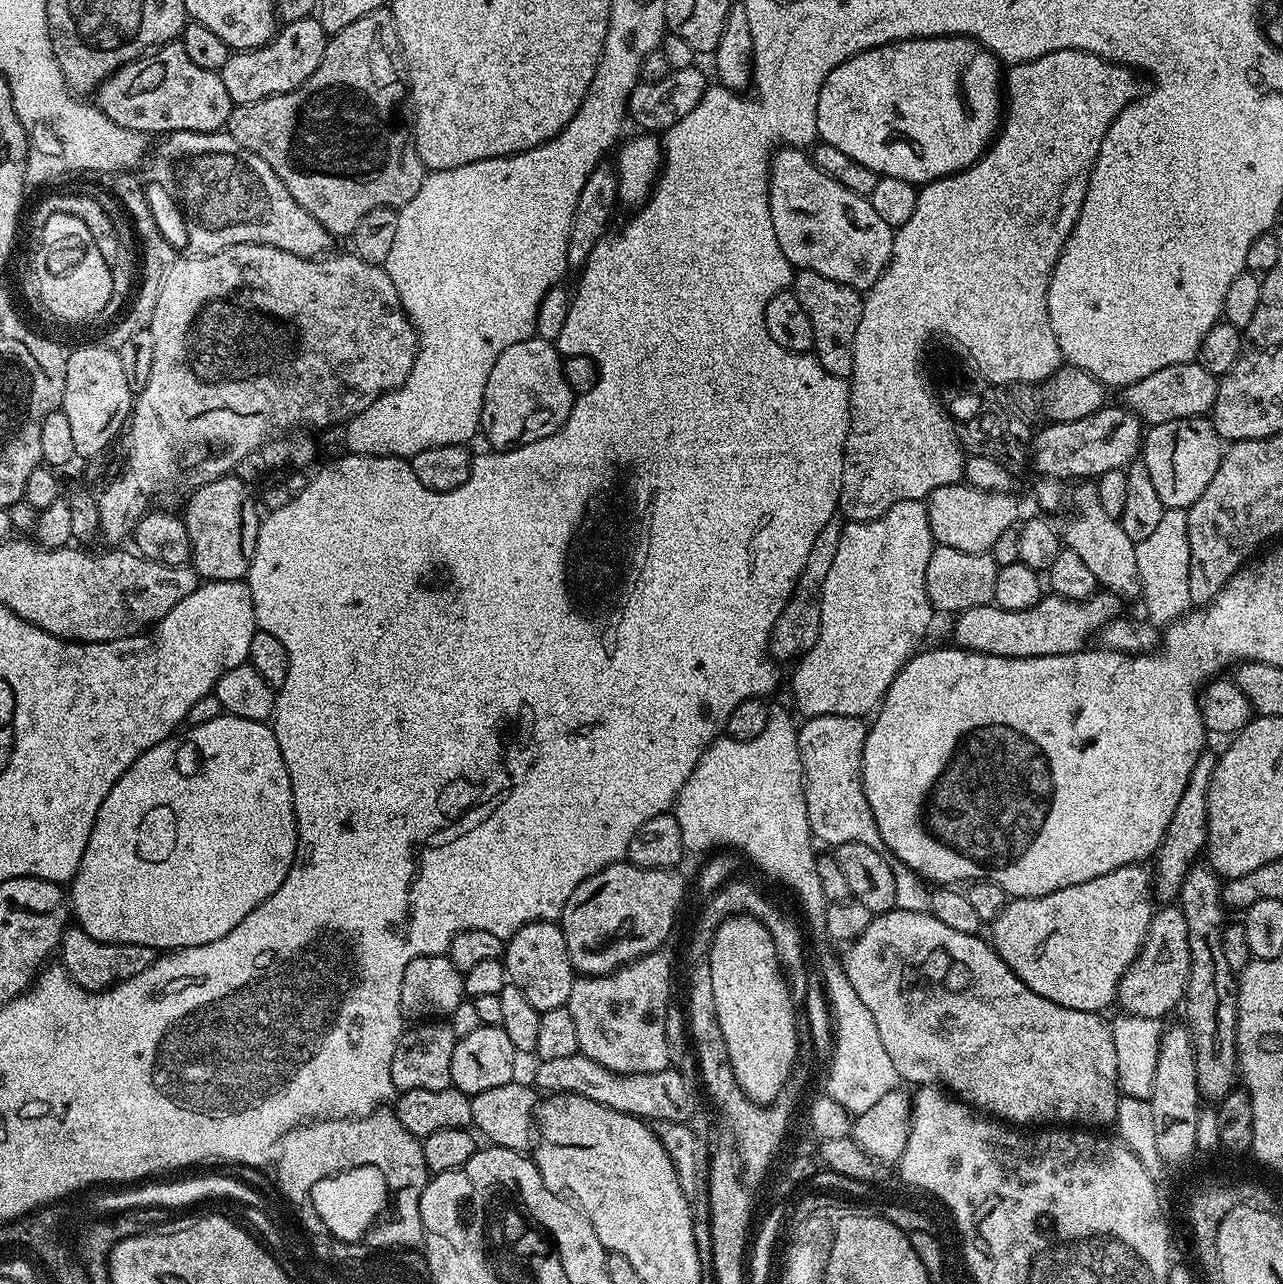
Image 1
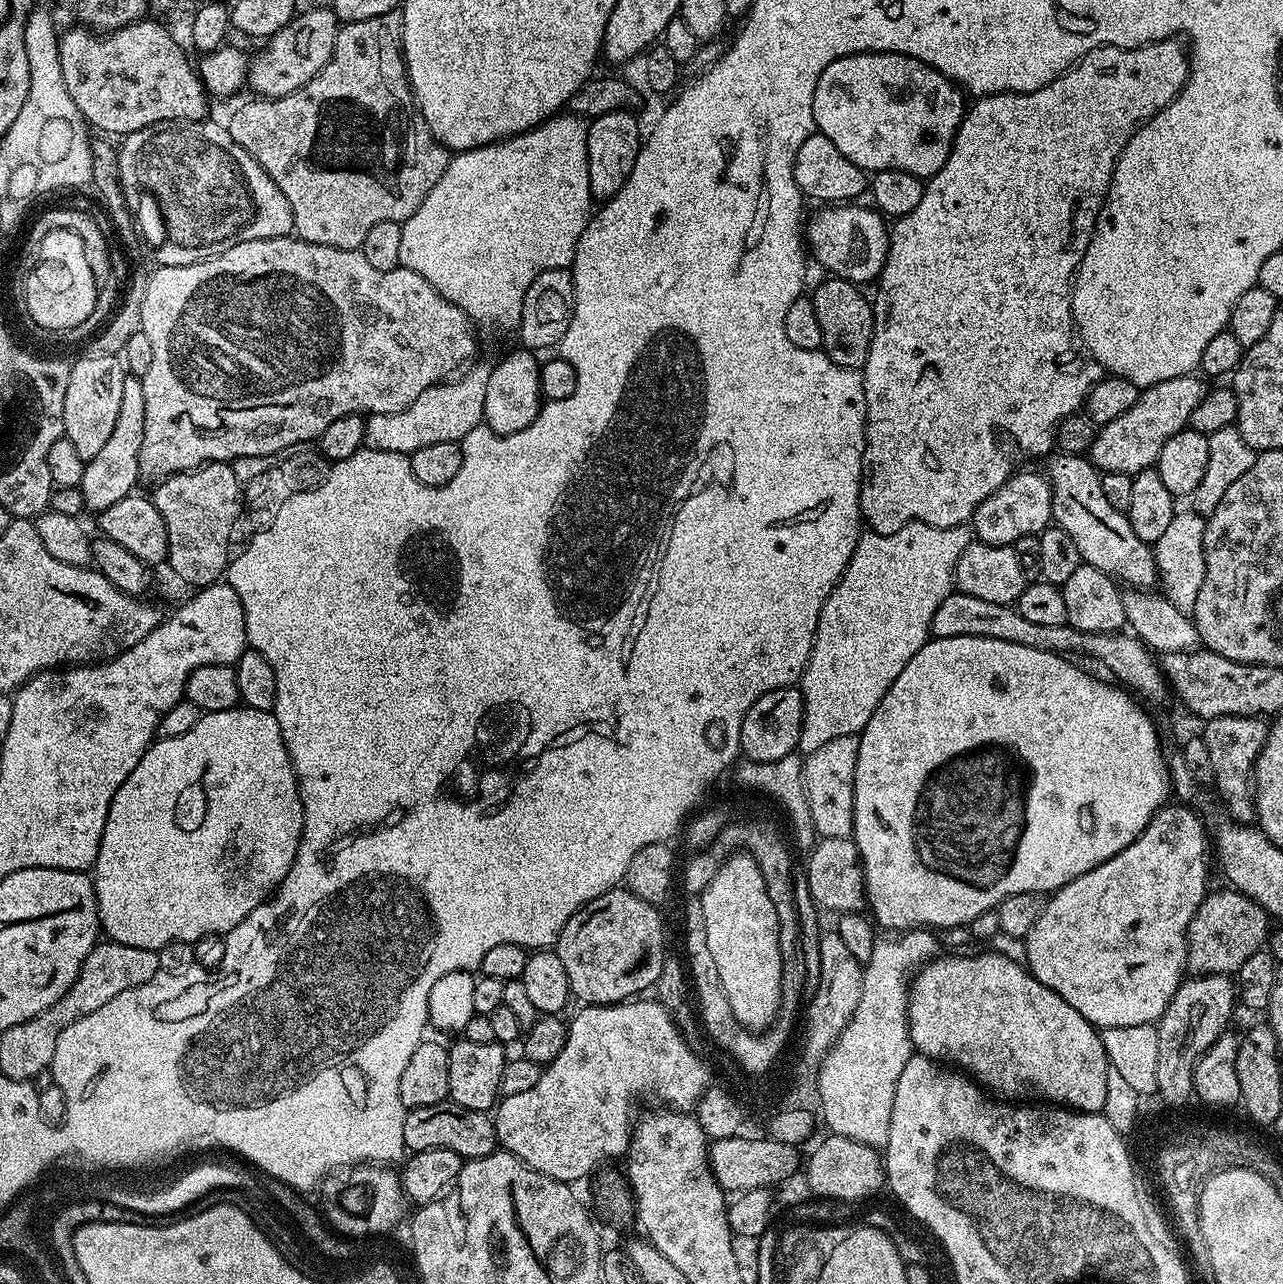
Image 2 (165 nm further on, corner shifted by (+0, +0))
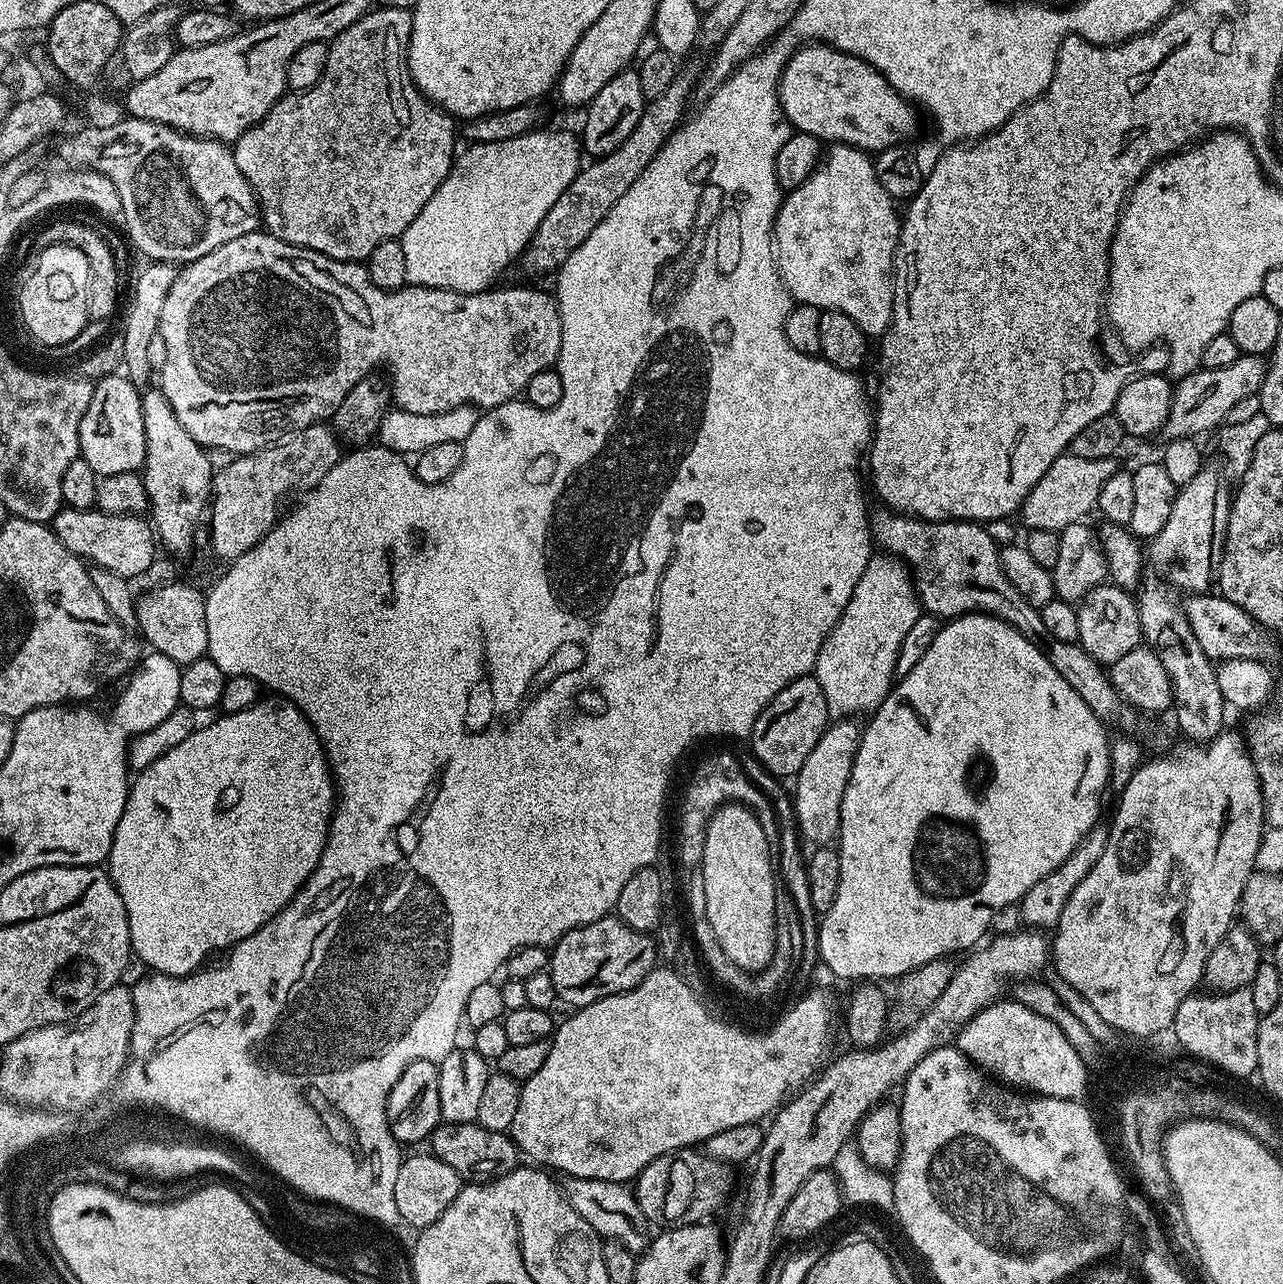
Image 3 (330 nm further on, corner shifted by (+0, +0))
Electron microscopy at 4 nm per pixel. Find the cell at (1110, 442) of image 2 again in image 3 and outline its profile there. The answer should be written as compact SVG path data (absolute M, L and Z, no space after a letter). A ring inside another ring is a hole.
M1241 354L1233 365L1222 370L1197 369L1188 376L1181 377L1173 389L1170 414L1162 429L1165 441L1185 440L1217 429L1235 404L1250 395L1258 394L1265 378L1267 363L1263 357Z

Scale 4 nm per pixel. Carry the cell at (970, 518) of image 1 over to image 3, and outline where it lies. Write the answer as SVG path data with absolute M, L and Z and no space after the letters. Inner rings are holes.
M1071 454L1059 456L1042 474L1038 486L1030 490L1024 499L1024 504L1018 513L1019 519L1024 519L1025 529L1050 530L1061 532L1066 526L1079 524L1085 519L1088 511L1093 511L1098 502L1098 494L1102 494L1102 486L1118 471L1115 459L1095 460L1094 458L1078 458Z

